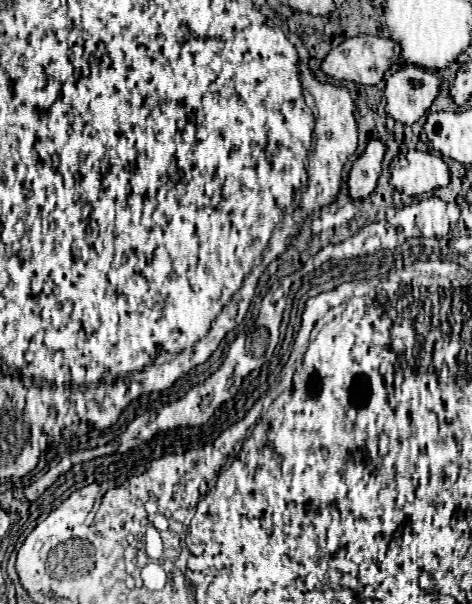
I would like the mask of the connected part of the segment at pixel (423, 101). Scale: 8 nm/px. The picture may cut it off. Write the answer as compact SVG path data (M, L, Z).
M404 65L386 77L386 113L404 125L414 125L440 93L440 77L416 65Z

